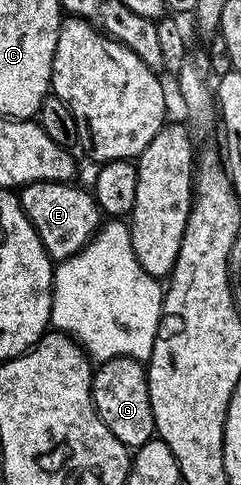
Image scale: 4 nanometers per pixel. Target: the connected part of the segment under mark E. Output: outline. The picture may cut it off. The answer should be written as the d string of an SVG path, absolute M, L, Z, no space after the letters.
M44 179L38 183L27 183L19 191L21 208L31 221L35 233L39 233L43 249L54 261L66 259L82 251L103 223L103 212L97 206L97 198L92 190L85 188L84 191L75 184L73 181L56 183Z

